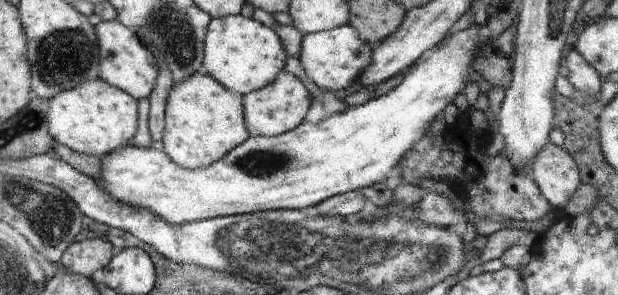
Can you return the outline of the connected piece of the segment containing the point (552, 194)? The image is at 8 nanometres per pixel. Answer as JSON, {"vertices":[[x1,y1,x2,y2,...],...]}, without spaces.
{"vertices":[[547,143,530,164,533,179,555,211,562,211,581,184,575,159,562,146]]}

